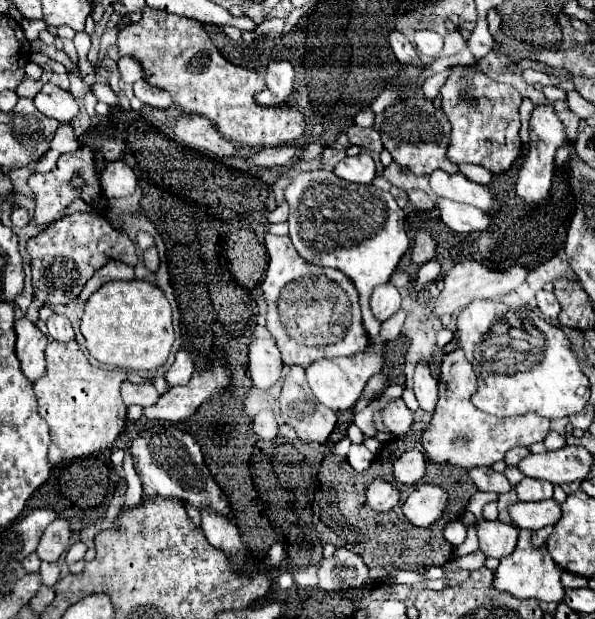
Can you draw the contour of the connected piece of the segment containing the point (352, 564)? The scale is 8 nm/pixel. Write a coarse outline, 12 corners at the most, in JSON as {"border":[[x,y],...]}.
{"border":[[336,549],[318,569],[318,587],[360,587],[368,567],[356,553]]}

